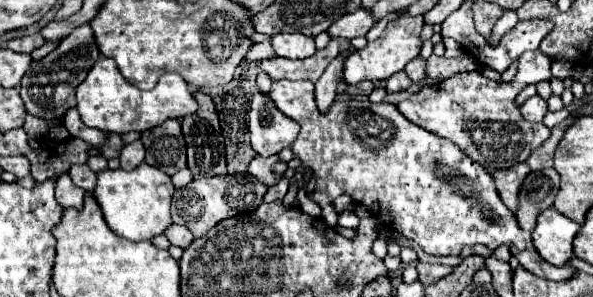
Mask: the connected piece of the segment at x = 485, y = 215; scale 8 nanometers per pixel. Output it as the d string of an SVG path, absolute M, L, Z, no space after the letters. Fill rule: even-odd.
M287 79L275 81L269 97L283 115L295 119L301 125L301 133L291 149L303 161L303 165L313 169L317 187L311 193L311 199L323 209L323 217L329 225L337 223L333 199L339 195L349 195L353 201L365 205L379 225L415 241L427 255L459 255L463 247L473 245L485 245L489 249L507 245L519 259L521 267L537 277L545 277L549 281L565 281L575 277L577 271L569 263L563 267L553 267L539 257L531 245L531 233L519 229L515 215L503 205L503 201L499 201L493 179L479 163L471 161L455 143L407 121L407 117L403 117L395 105L371 101L335 101L329 113L323 115L315 105L313 83Z

